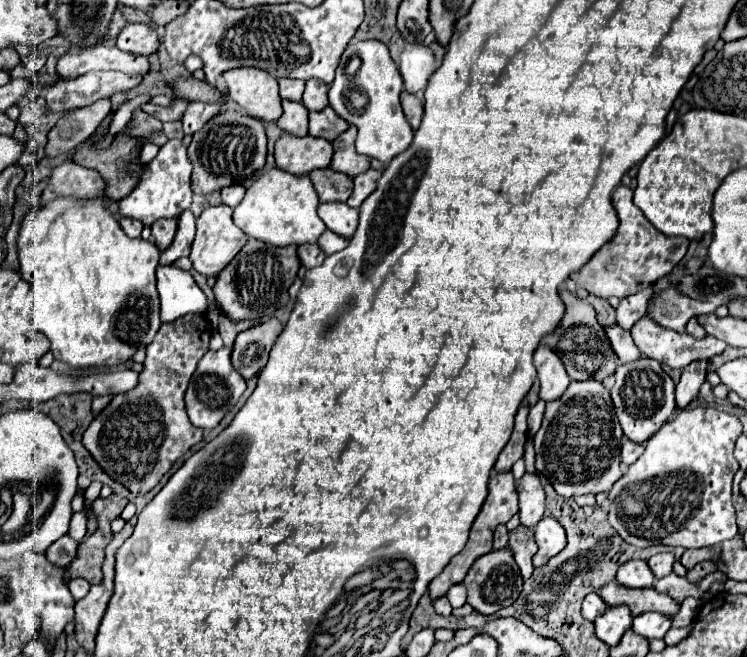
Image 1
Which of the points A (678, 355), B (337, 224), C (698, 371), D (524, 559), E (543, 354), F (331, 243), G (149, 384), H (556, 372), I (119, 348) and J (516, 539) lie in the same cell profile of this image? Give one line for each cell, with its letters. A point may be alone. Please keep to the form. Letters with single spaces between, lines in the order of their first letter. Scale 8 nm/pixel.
A
B
C
D J
E H
F
G
I

